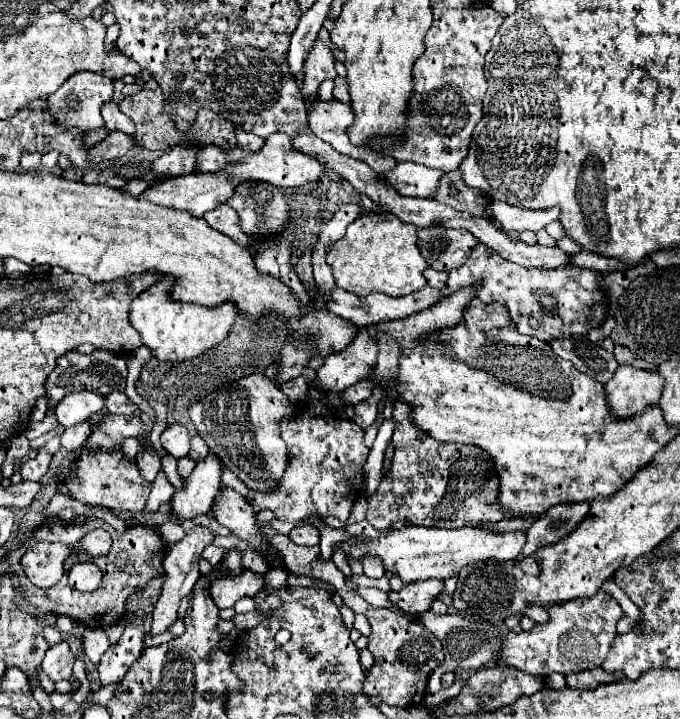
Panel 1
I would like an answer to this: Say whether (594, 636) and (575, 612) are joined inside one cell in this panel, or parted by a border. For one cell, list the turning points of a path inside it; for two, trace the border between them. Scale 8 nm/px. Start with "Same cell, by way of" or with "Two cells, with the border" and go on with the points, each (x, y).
Same cell, by way of (587, 635)

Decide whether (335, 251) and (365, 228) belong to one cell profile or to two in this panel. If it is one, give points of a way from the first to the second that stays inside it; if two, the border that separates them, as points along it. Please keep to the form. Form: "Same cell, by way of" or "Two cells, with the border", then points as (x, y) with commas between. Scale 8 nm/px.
Same cell, by way of (359, 253)

